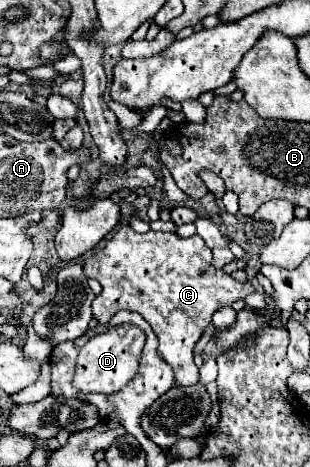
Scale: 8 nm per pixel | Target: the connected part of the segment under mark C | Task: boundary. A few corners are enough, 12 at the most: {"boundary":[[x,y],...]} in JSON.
{"boundary":[[122,226],[84,274],[134,310],[176,386],[212,314],[254,292],[200,236]]}

